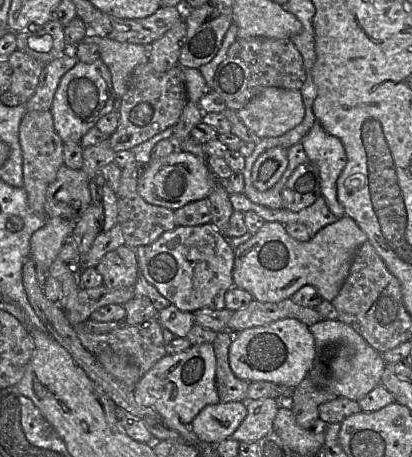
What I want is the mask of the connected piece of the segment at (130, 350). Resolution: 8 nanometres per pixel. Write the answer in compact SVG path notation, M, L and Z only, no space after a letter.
M158 316L138 325L125 325L110 333L85 333L81 325L74 325L75 332L82 345L92 354L105 347L124 352L133 359L143 376L166 353L163 339L163 327Z

